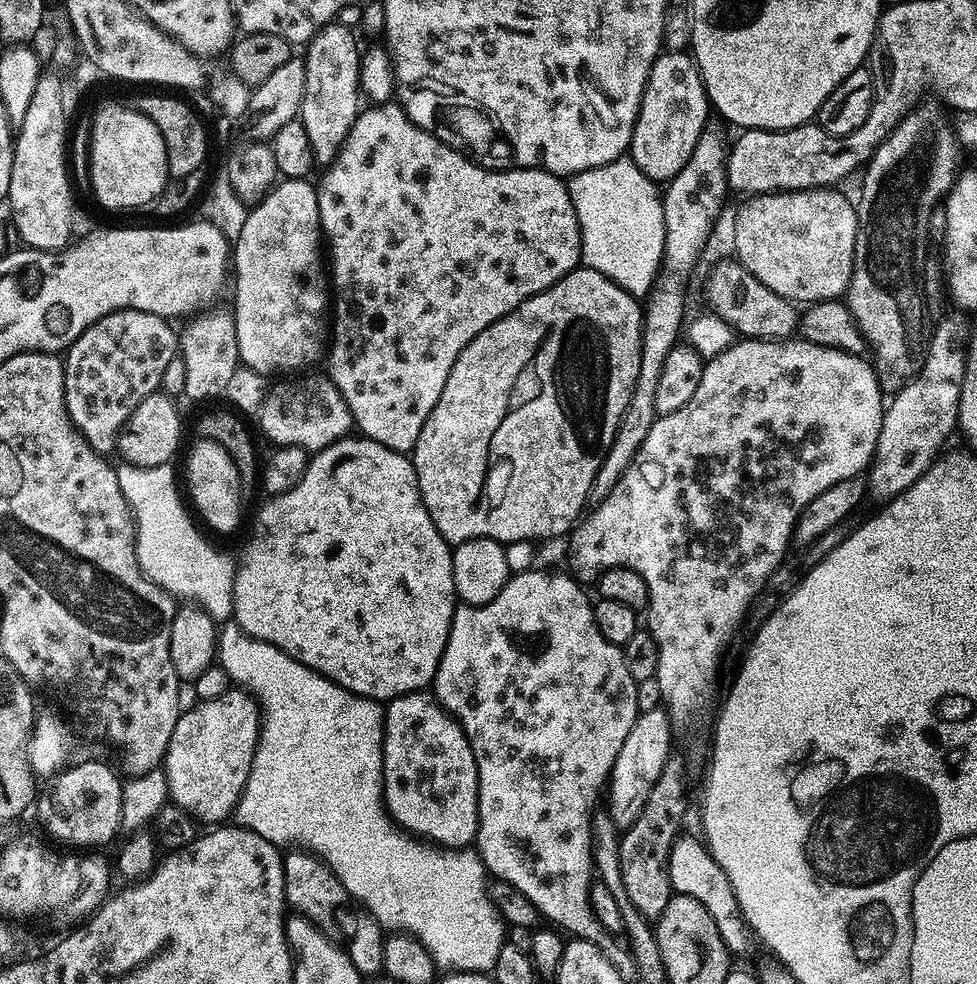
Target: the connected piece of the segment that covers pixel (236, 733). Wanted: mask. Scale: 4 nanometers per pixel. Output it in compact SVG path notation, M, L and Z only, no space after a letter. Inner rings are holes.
M229 690L213 700L200 700L197 708L189 712L188 709L181 711L174 734L170 734L168 751L164 753L162 768L167 775L167 791L171 799L189 817L197 821L205 820L208 826L219 825L227 821L224 820L227 816L233 815L252 770L252 757L256 753L256 747L252 745L255 738L253 729L260 724L260 716L253 712L248 695L244 690Z

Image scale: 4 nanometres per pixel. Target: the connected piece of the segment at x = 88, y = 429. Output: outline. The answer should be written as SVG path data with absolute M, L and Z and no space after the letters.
M122 308L118 312L111 312L105 316L101 316L98 322L94 322L87 330L85 330L79 338L72 343L72 347L67 349L66 359L63 361L64 365L64 403L69 412L69 417L72 423L79 431L85 434L89 446L94 451L101 454L108 454L108 451L115 449L118 444L118 437L128 420L132 416L132 411L136 409L139 404L143 402L148 395L160 388L160 379L162 374L166 374L166 366L170 366L172 359L178 355L178 332L171 328L169 321L158 314L150 314L142 310L134 310L133 308Z

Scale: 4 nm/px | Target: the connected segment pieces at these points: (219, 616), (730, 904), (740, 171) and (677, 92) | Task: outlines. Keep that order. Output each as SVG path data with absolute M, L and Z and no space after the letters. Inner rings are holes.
M163 466L142 468L135 473L136 489L133 492L131 489L130 507L136 521L136 555L140 569L157 588L164 589L173 598L199 606L213 621L229 619L237 565L196 529L197 521L191 511L184 509L185 497L168 477L168 470Z
M680 836L677 840L675 837L671 841L668 854L666 867L673 893L689 896L702 902L702 906L706 906L706 910L714 918L718 930L731 951L735 955L736 952L740 956L746 955L752 948L753 937L746 927L746 921L740 911L740 903L736 901L736 896L728 896L728 888L732 883L728 881L728 876L720 868L719 862L712 857L711 852L701 841L699 844L692 836Z
M818 124L800 125L784 132L762 131L760 129L745 129L738 135L733 148L727 155L728 187L734 193L755 195L771 195L773 193L787 193L828 188L837 184L852 170L870 161L871 156L856 152L854 147L844 145L836 136L830 135Z
M661 51L652 63L648 82L644 86L644 97L640 99L640 113L636 116L636 125L632 131L630 157L655 182L673 180L690 162L700 136L706 132L704 123L708 120L708 112L710 113L708 92L704 89L704 79L700 76L695 59L687 51L684 52Z

